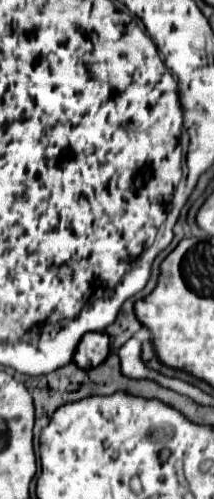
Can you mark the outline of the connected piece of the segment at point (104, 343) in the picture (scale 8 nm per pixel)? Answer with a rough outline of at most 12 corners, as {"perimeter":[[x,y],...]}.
{"perimeter":[[87,333],[73,361],[93,369],[109,355],[107,333]]}

